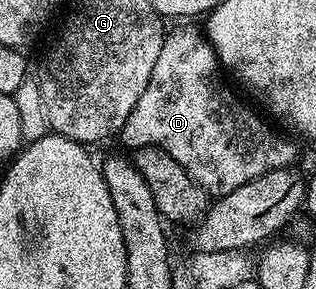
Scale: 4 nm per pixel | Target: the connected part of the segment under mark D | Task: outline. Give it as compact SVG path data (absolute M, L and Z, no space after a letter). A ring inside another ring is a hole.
M182 24L179 30L174 30L165 35L162 39L162 47L160 48L160 56L156 56L156 68L152 68L152 76L148 80L148 88L144 88L144 92L140 96L140 100L136 100L136 108L128 116L128 120L122 126L120 131L120 139L126 146L132 146L131 148L139 148L144 146L158 146L167 150L173 160L176 160L177 164L183 166L187 170L188 176L192 177L206 190L210 196L221 196L232 192L236 188L240 188L244 184L248 184L248 180L256 180L260 176L264 176L268 172L273 170L285 170L293 167L294 163L294 146L286 138L281 138L264 119L258 114L253 114L228 87L222 83L222 78L218 75L220 71L220 63L214 47L210 44L210 39L206 37L205 33L201 29L193 30L193 25Z

